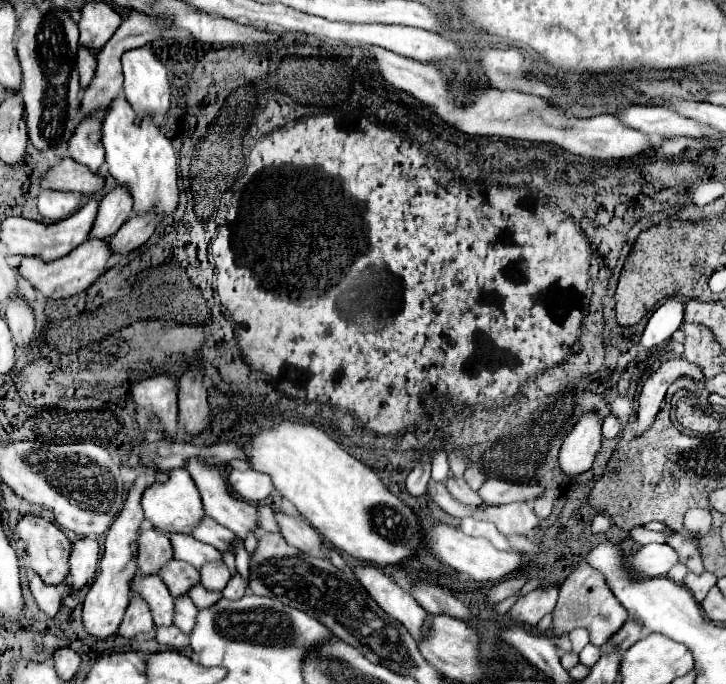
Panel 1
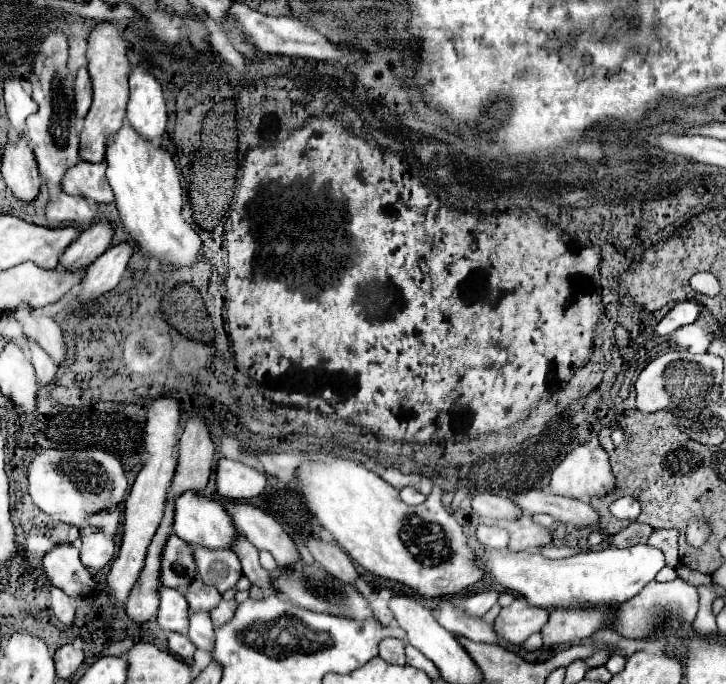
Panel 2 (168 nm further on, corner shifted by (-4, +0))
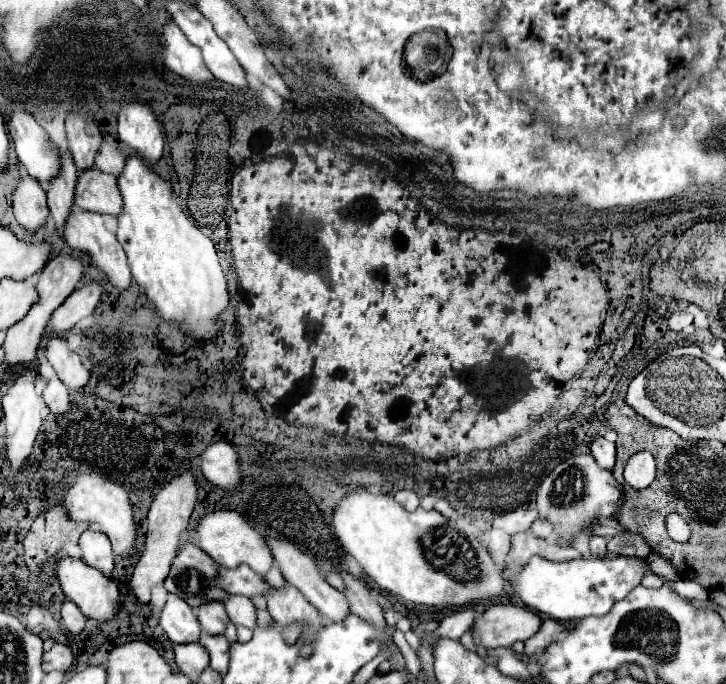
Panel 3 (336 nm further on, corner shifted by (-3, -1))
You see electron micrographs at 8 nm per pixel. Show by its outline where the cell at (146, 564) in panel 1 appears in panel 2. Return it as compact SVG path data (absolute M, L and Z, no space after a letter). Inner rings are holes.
M170 535L162 553L162 585L186 591L196 577L198 569L194 563L194 547L178 535Z

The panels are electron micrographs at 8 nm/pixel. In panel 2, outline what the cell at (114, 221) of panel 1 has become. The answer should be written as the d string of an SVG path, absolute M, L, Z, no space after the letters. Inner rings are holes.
M102 219L94 223L94 227L88 227L80 233L76 241L70 243L70 247L60 257L58 267L66 271L82 271L88 265L92 265L110 245L112 239L112 223L108 219Z

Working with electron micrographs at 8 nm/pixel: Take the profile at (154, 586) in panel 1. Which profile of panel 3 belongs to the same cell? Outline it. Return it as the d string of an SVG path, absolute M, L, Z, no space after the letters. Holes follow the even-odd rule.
M169 594L161 612L161 626L173 644L197 642L201 636L201 626L197 624L193 608L173 594Z

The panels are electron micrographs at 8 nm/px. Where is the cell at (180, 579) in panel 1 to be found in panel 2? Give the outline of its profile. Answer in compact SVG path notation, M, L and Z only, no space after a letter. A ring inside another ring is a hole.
M196 579L186 591L186 599L188 599L190 611L212 611L214 607L218 607L222 595L214 591L214 587Z

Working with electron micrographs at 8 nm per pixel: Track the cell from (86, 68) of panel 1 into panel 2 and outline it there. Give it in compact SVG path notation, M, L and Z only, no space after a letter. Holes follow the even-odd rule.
M86 67L78 69L76 75L76 89L74 89L74 105L76 105L76 115L80 119L86 117L88 109L92 103L92 83L90 83L90 75L86 71Z

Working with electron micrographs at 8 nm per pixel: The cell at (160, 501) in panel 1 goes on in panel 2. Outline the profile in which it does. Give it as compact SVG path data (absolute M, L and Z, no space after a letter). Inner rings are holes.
M192 491L178 497L176 515L174 515L174 533L180 539L188 541L190 545L208 547L208 549L232 549L236 537L240 535L228 511L218 501L206 499L204 495L194 495Z

